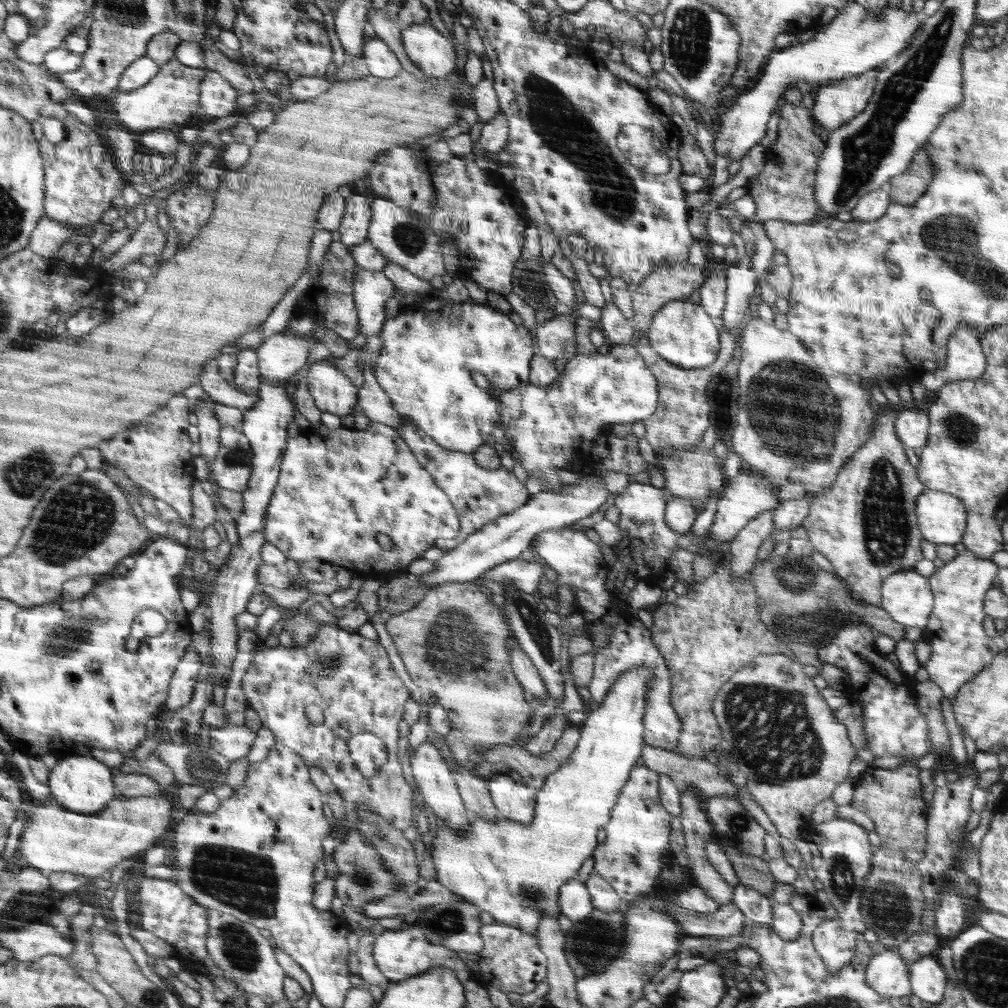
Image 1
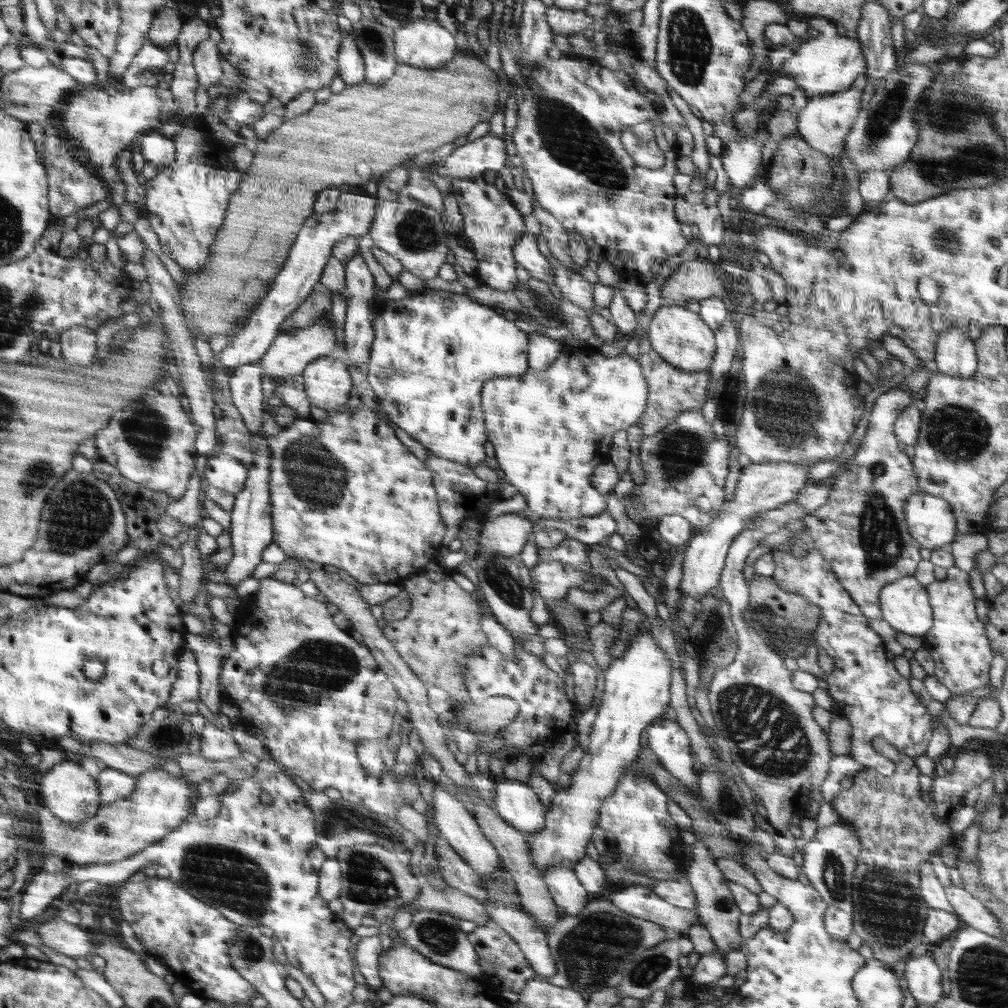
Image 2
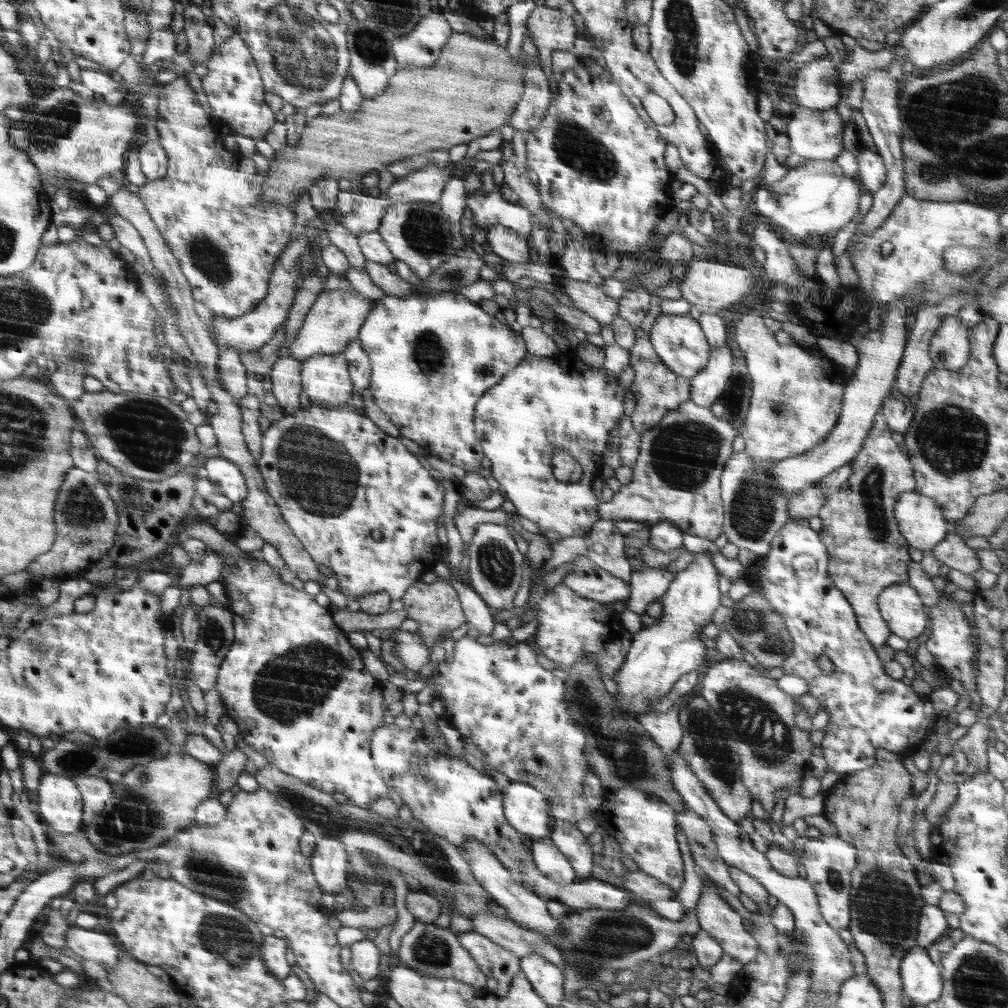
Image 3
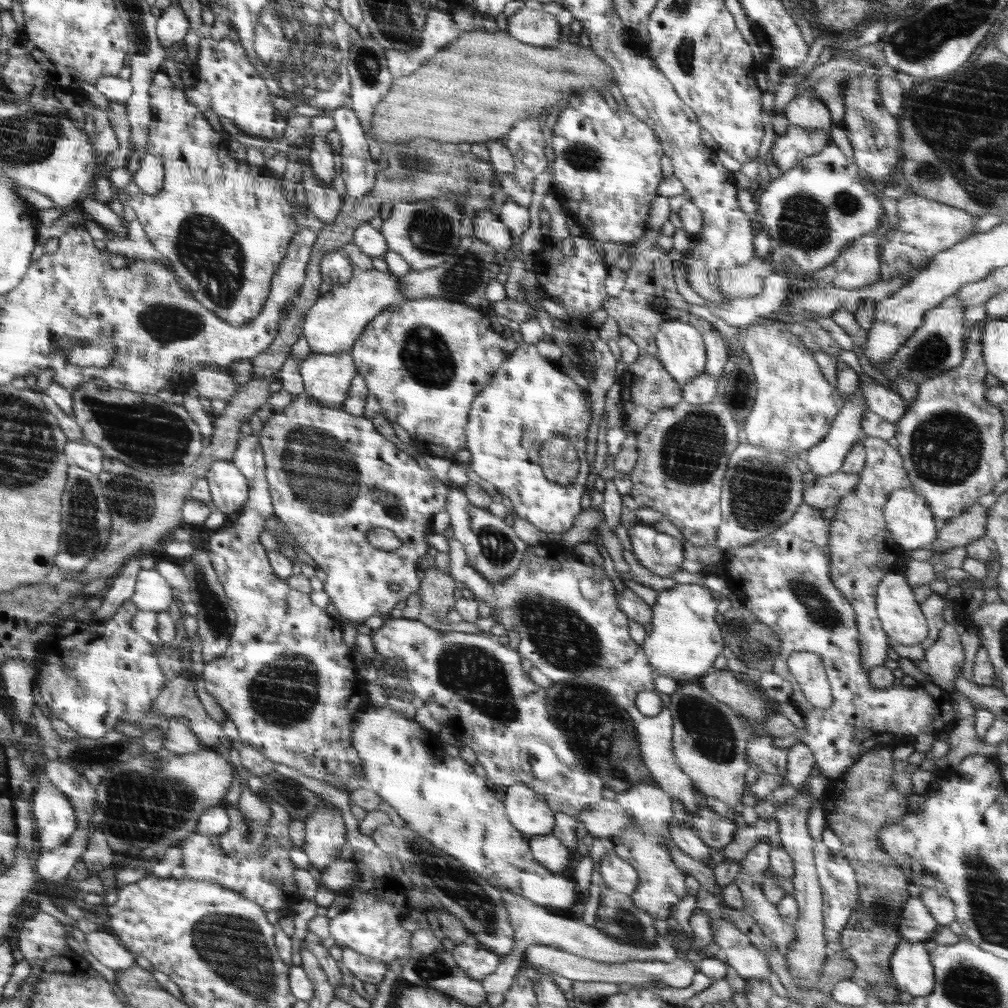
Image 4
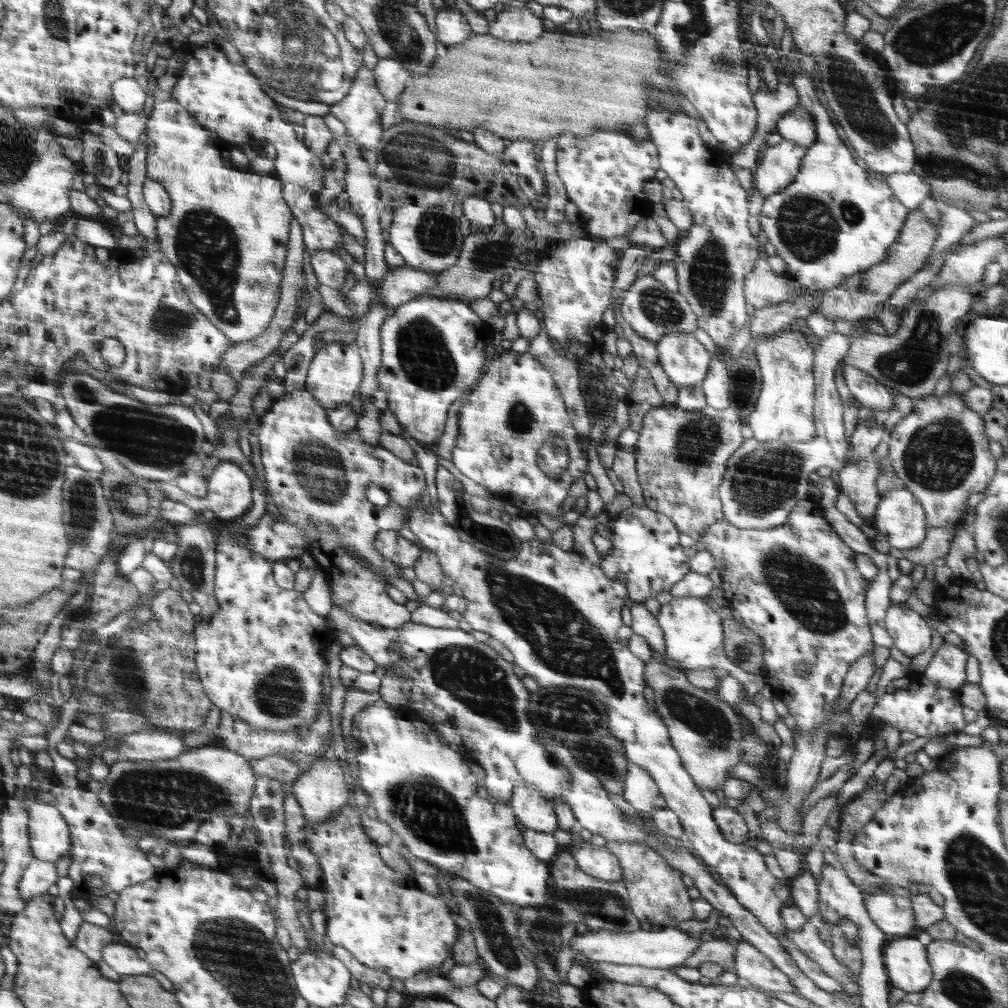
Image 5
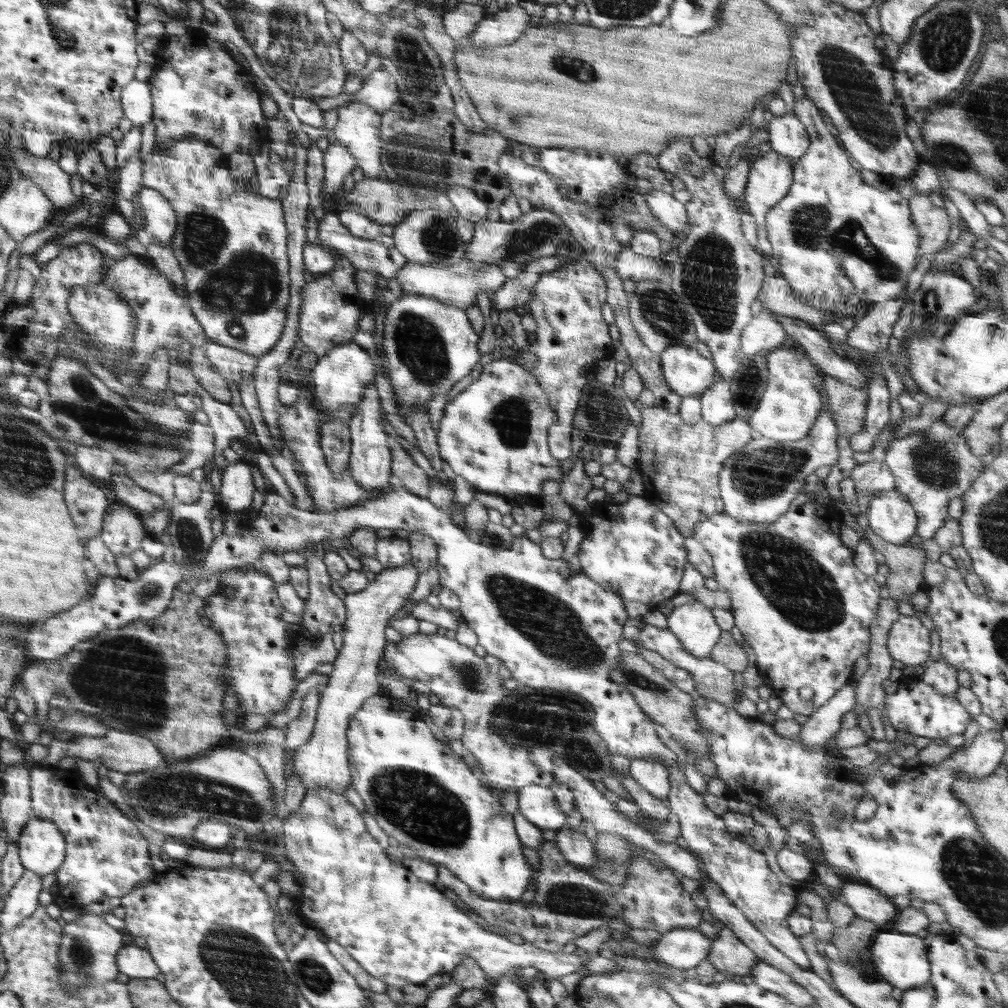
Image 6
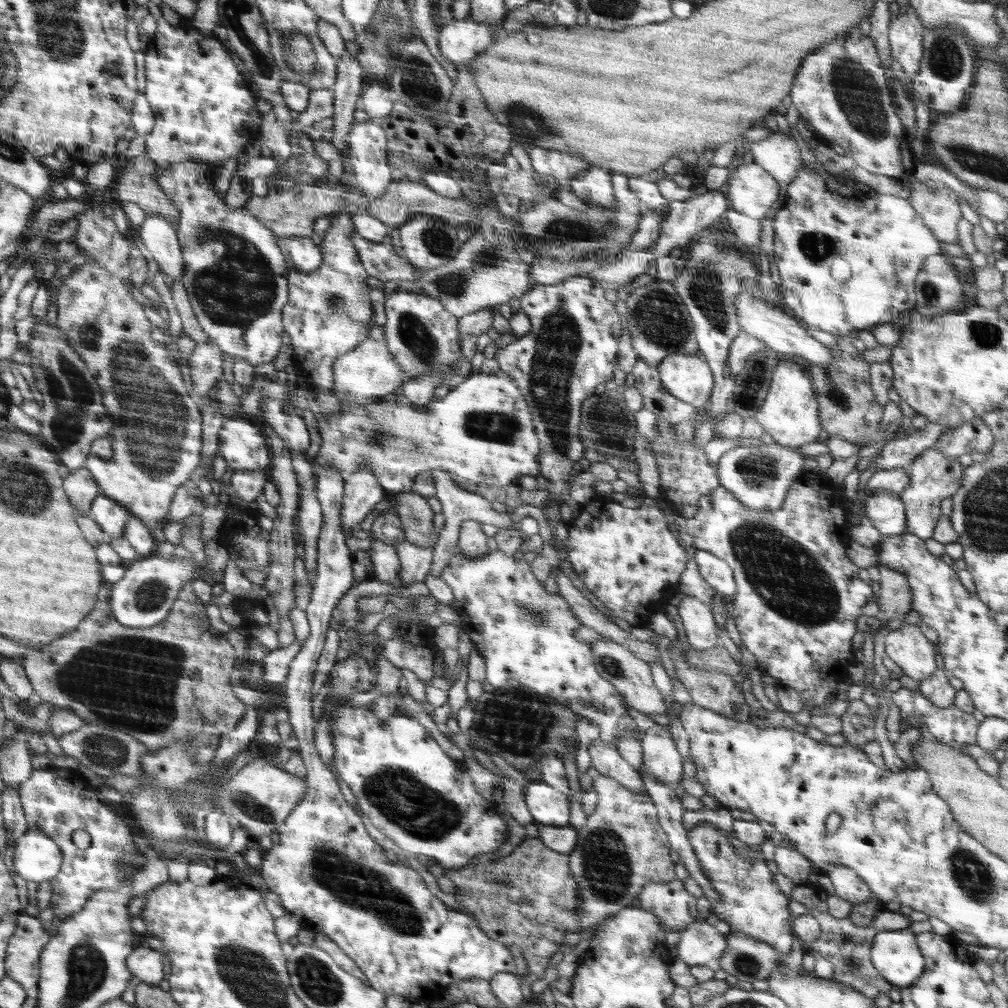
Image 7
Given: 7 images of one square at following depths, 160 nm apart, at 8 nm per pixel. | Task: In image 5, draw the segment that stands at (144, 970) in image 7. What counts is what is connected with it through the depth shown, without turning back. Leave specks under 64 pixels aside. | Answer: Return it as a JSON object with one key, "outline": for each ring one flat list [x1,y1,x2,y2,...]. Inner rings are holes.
{"outline":[[123,942,105,946,103,959,119,975,150,974,153,970,147,959,138,957,135,948]]}

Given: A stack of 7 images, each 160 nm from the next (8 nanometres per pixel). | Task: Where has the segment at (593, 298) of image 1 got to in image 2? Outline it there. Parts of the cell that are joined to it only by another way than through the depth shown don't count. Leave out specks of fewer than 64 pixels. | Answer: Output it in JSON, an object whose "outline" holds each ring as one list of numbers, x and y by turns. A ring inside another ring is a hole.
{"outline":[[535,198,533,202,534,214,542,227,542,236,546,236,546,242,552,256,555,256,566,267,580,268,580,266,574,264,570,256,568,231,552,214,548,214]]}

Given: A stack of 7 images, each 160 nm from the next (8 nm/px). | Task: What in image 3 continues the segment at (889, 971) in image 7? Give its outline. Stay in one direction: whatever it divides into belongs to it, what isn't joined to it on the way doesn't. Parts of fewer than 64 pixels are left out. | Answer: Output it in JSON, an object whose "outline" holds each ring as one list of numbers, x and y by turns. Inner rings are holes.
{"outline":[[922,947,911,948,903,957,900,963,900,976,903,984,903,992,909,996,914,1005,926,1006,941,997,943,991,943,978,940,968,928,956,927,949]]}

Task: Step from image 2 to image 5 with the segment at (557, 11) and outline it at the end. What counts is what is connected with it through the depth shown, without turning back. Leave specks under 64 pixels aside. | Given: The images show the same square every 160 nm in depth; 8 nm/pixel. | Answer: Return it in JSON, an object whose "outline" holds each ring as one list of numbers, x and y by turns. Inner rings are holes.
{"outline":[[506,6,491,15,487,33,506,42,527,43,545,31,542,19,527,7]]}

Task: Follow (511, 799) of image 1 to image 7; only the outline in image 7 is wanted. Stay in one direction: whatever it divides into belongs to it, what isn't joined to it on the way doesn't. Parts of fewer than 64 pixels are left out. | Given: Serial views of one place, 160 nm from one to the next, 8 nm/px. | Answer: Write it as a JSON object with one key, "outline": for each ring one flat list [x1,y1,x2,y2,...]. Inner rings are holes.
{"outline":[[534,780,524,787,524,798,537,823,563,827,571,822,568,797,544,781]]}

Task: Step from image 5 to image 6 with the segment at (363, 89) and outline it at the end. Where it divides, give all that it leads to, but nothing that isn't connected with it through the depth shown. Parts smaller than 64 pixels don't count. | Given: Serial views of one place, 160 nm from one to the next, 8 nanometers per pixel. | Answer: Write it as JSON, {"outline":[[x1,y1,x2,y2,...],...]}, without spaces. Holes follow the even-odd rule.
{"outline":[[356,100,346,106,338,108,338,123,334,128,336,142,342,144,348,153,356,159,356,164,362,168,366,178,378,179,381,172,380,144,381,144,381,114,370,106]]}

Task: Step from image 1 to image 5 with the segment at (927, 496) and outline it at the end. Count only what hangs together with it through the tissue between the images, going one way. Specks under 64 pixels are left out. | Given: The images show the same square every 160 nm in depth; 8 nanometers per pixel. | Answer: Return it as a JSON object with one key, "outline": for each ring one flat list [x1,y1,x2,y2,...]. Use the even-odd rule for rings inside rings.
{"outline":[[905,487,892,489,890,492,881,495,872,524,886,536,886,540,888,540,892,548,901,551,916,548,925,539,926,531,929,529,922,505]]}

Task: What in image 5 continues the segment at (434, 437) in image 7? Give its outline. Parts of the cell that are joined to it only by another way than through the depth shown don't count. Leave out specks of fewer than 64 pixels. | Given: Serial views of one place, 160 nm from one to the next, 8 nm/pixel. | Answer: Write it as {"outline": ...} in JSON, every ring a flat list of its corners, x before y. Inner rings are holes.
{"outline":[[506,350,488,365,482,375,478,385,472,388,464,400,459,412,458,435,452,450,451,463,464,476,481,484,502,501,516,506,518,510,563,516,559,508,568,498,570,485,578,478,583,478,583,474,588,471,589,461,583,455,577,430,572,426,561,390,549,372,541,367,540,359,536,359,528,352,517,354,512,350],[554,434,563,437,567,442,570,460,566,470,557,479,547,479,539,468,539,450,543,442]]}

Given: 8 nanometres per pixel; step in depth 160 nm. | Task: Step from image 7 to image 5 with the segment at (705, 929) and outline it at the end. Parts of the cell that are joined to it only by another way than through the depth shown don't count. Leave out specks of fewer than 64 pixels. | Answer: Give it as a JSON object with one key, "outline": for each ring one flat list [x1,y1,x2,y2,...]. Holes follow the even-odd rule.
{"outline":[[676,926,663,927,661,930,646,927,634,932,596,930,580,936,575,934,571,944,574,955,581,952,592,960,670,969,684,962,701,943,699,939,691,937,689,933]]}

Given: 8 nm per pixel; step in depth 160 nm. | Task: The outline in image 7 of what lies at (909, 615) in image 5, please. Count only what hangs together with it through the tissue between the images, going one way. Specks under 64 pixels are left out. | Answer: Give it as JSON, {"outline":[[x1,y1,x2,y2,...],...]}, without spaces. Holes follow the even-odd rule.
{"outline":[[903,624,885,638,886,656,914,680,926,680,937,669,932,643,915,625]]}

